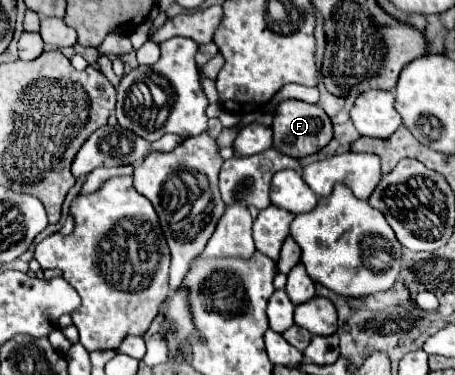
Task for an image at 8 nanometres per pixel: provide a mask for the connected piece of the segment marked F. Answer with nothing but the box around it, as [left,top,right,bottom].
[273,99,333,157]

